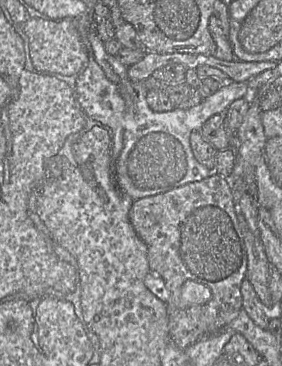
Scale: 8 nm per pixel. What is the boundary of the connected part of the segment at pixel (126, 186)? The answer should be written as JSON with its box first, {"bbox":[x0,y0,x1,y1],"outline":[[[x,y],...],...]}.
{"bbox":[88,30,251,201],"outline":[[[89,30],[88,38],[96,62],[106,77],[118,87],[126,102],[123,148],[115,162],[115,178],[119,188],[135,201],[217,174],[195,158],[191,149],[190,135],[192,131],[200,131],[203,124],[213,115],[225,114],[230,104],[236,99],[250,97],[251,91],[247,82],[229,80],[224,82],[217,92],[203,98],[194,107],[156,112],[147,103],[148,89],[144,81],[132,82],[128,77],[128,67],[106,52],[104,42],[94,31]]]}

